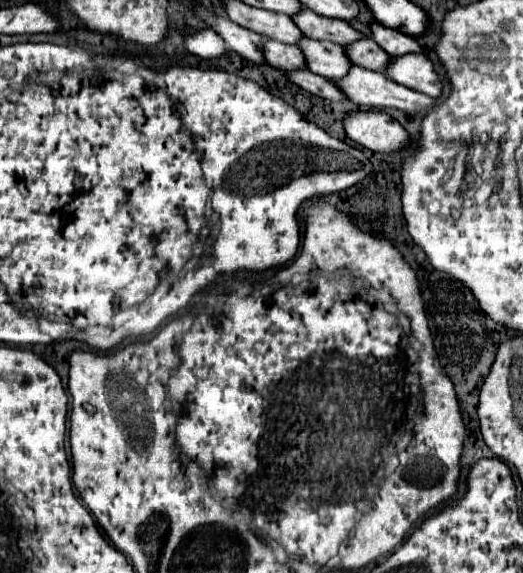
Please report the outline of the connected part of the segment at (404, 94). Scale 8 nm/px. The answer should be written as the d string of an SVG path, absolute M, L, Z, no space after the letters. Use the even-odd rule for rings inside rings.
M352 66L352 74L336 84L344 88L344 94L348 94L348 98L362 108L398 108L414 116L416 112L436 104L434 98L404 88L388 80L386 74L364 70L360 66Z

